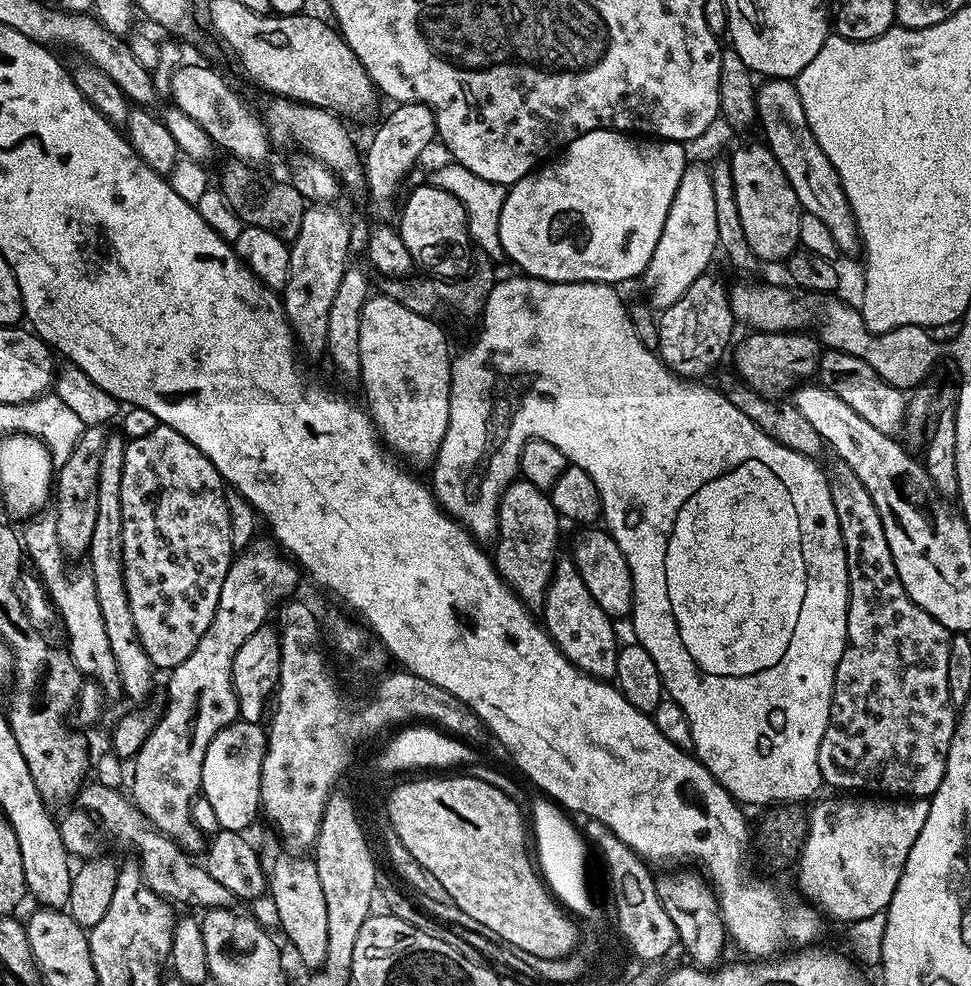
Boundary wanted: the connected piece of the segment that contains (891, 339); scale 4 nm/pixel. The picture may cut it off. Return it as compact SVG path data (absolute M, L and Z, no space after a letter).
M832 302L824 310L824 323L818 331L821 343L830 350L862 358L888 385L906 392L916 387L933 368L940 352L927 329L916 324L895 327L894 330L872 333L859 309L842 302Z

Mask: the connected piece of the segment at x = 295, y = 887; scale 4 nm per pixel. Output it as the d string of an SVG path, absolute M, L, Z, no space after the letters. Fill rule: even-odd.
M279 843L276 844L268 844L262 848L260 863L263 864L264 874L268 878L267 891L270 896L272 892L272 904L276 907L280 928L288 935L293 950L300 955L301 962L308 970L323 969L327 940L326 897L322 895L322 882L318 878L318 870L311 859L303 860L300 857L303 855L293 854Z

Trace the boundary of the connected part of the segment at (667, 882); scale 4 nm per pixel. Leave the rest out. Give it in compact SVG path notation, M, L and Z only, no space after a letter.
M699 871L696 872L668 872L665 876L657 875L656 893L666 914L670 914L670 922L674 922L679 947L684 947L685 954L692 959L689 961L695 967L708 970L721 963L720 955L724 952L724 944L726 945L726 933L716 893L712 891L712 885L707 879Z

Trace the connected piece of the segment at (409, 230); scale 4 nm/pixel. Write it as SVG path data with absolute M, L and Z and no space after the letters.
M425 182L420 184L404 200L404 209L400 212L400 224L398 231L406 250L412 255L413 265L420 264L425 273L439 278L464 278L468 275L474 261L474 245L472 237L468 235L468 219L466 210L454 194L442 190L437 184Z

